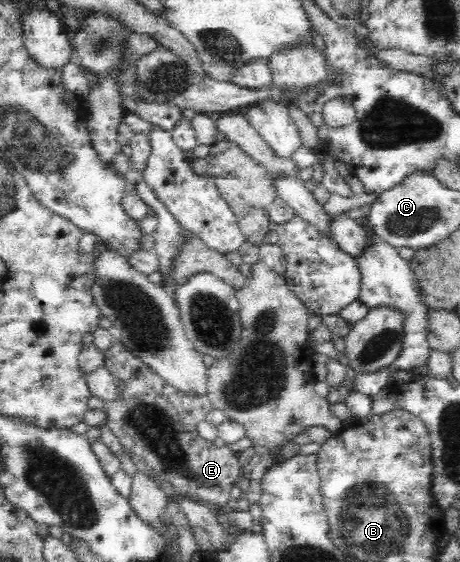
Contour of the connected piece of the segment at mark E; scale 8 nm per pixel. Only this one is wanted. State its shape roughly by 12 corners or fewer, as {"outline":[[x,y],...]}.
{"outline":[[103,351],[107,428],[180,498],[229,508],[238,454],[198,435],[213,409]]}

